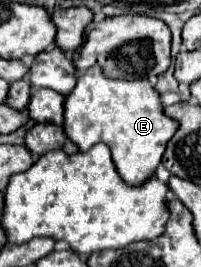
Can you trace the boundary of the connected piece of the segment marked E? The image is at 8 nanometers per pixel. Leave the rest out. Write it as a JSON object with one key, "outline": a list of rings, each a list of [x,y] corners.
{"outline":[[[94,65],[94,69],[88,69],[78,77],[78,85],[66,97],[64,129],[80,151],[88,151],[100,141],[106,143],[112,151],[120,177],[130,185],[138,185],[154,175],[166,143],[178,129],[178,121],[164,115],[160,93],[150,85],[148,79],[110,79],[102,73],[102,67]]]}

